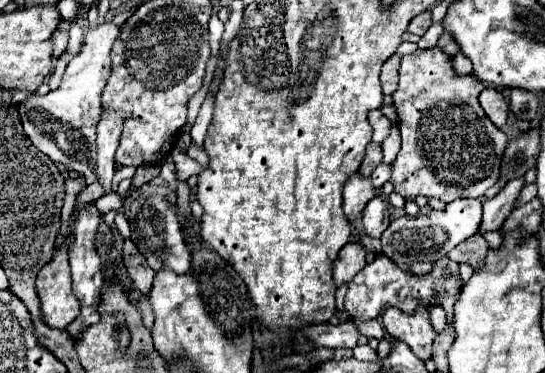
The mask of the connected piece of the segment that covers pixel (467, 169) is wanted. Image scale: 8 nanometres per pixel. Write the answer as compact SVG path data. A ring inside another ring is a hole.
M438 46L402 58L400 84L392 94L402 134L402 148L392 164L390 178L394 192L406 200L434 196L452 202L458 198L482 198L496 184L508 138L480 108L478 94L482 90L484 84L472 74L460 76L452 66L452 58Z

